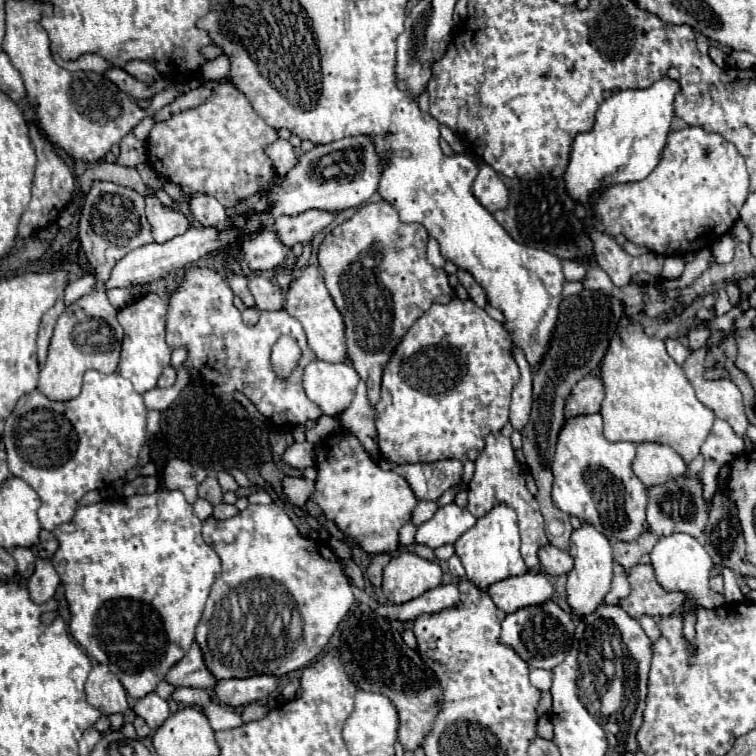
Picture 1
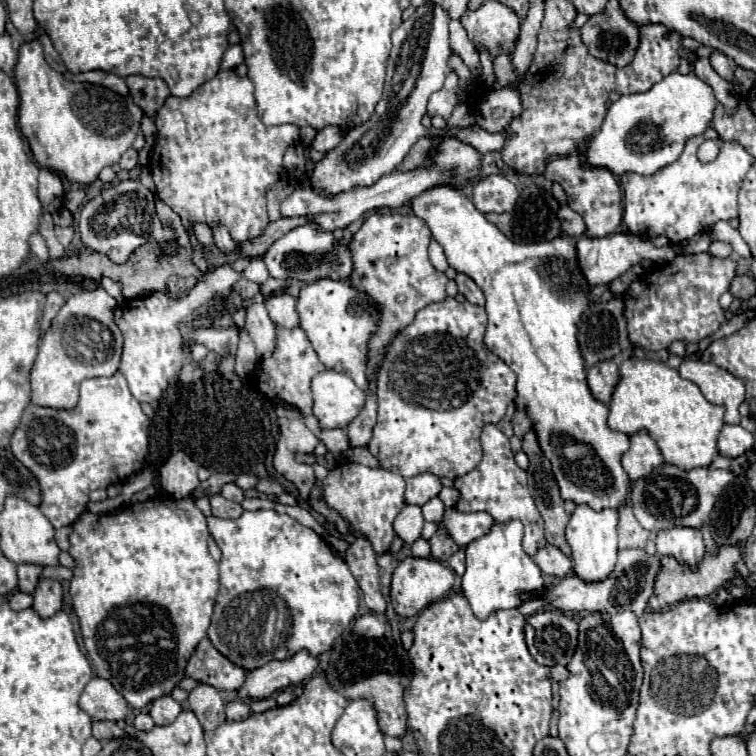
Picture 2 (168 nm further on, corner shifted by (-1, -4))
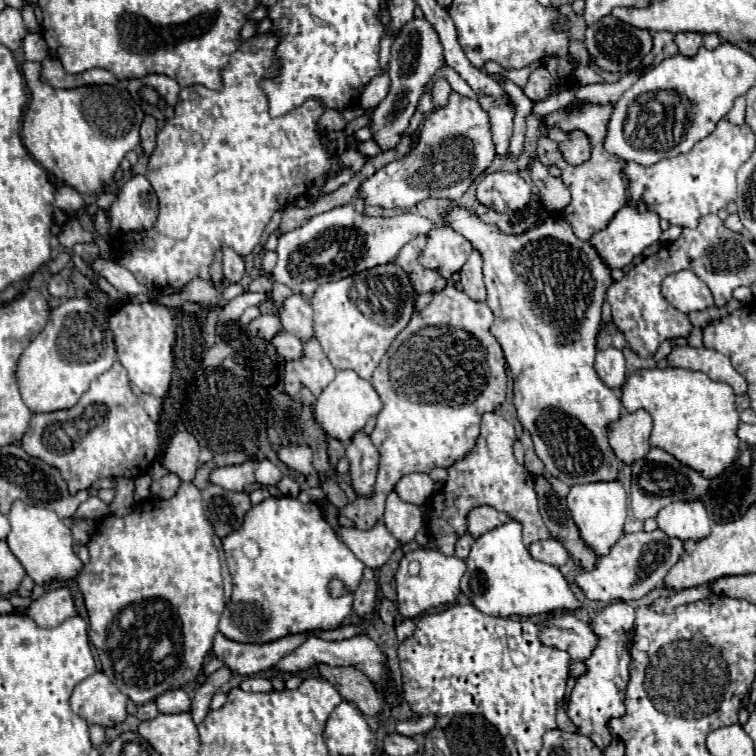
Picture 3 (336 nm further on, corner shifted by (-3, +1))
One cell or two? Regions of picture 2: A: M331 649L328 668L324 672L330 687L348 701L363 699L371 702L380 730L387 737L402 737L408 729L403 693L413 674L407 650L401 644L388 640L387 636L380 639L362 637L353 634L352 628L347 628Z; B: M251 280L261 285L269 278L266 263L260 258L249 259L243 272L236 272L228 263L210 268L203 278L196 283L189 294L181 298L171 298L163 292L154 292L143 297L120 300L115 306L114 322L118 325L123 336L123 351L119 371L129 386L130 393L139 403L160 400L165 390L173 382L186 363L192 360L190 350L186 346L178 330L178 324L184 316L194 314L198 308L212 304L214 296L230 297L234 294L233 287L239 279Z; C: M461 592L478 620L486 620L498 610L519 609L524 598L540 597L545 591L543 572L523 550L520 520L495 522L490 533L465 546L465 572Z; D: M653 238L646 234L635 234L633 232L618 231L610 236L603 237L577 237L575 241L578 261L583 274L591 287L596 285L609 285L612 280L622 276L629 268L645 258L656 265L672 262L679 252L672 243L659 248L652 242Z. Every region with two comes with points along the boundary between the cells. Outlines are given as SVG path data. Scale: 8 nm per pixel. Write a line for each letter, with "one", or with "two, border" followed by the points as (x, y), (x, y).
A: one
B: one
C: one
D: one

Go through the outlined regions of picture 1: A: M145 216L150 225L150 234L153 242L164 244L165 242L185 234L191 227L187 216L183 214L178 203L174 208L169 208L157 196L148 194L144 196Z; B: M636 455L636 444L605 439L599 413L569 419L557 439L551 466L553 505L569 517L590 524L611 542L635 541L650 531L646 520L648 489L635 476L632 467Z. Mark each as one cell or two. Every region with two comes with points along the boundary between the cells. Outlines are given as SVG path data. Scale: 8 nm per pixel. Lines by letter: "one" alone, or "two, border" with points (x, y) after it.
A: one
B: one

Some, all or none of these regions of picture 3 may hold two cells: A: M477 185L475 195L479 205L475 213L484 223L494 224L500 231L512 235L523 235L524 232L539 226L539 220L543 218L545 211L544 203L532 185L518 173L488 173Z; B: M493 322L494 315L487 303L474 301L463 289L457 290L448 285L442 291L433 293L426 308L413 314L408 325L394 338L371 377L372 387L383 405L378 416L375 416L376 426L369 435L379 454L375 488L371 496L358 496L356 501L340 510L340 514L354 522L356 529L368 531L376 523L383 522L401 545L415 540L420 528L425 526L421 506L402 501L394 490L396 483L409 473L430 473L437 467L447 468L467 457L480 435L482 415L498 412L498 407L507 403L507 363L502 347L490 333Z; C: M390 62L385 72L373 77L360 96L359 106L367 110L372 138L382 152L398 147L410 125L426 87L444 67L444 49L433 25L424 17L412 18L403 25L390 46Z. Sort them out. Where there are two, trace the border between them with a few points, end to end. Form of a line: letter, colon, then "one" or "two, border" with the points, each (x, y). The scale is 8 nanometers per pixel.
A: two, border (534, 190), (525, 205), (510, 213), (498, 212), (479, 204)
B: two, border (393, 490), (384, 501), (383, 521)
C: two, border (386, 71), (389, 79), (388, 90), (369, 113)

